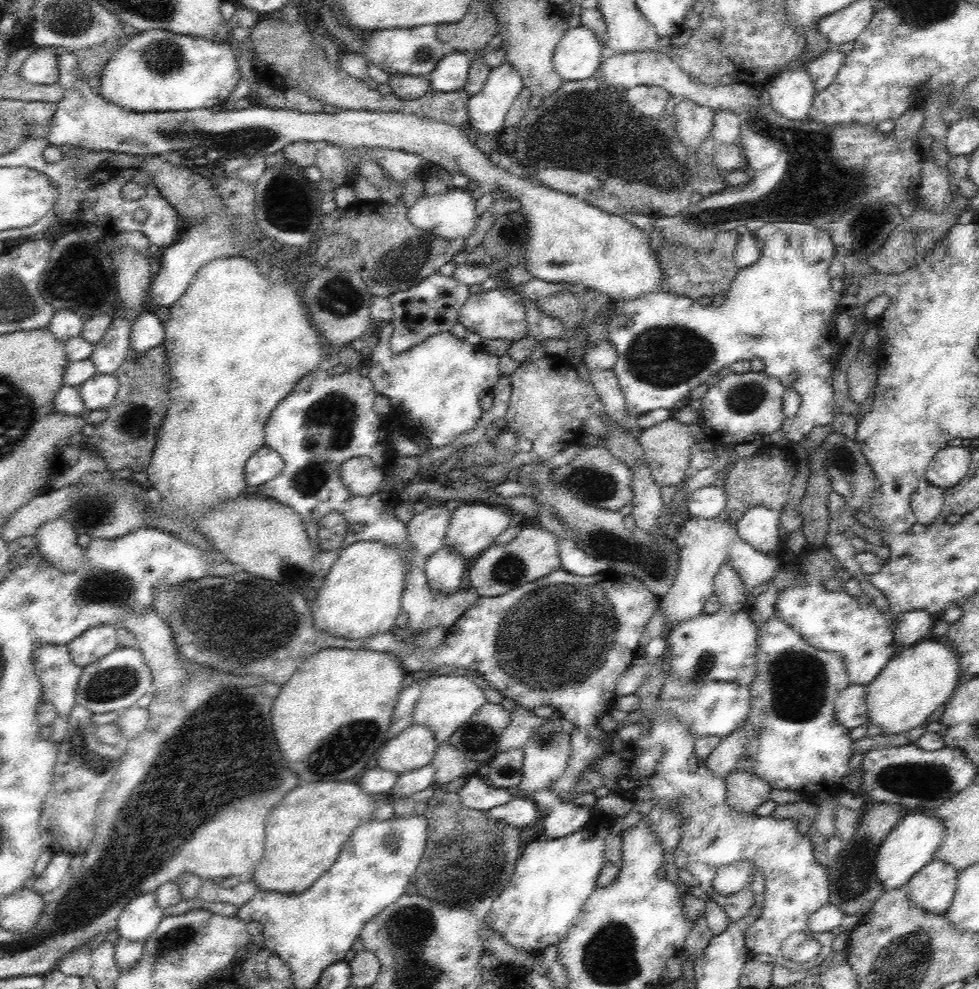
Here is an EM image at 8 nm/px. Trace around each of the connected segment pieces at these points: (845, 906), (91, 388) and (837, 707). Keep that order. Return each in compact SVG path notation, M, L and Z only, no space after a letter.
M870 803L861 810L858 829L854 836L837 855L832 855L834 866L828 872L830 880L830 906L836 906L844 914L852 914L858 918L866 916L876 900L885 891L884 886L877 880L875 874L875 857L880 849L881 842L888 833L902 820L904 806L890 803Z
M94 374L80 388L84 407L91 411L102 410L115 400L119 381L114 374Z
M853 684L839 692L834 702L834 710L840 725L849 729L868 725L870 719L865 702L865 685Z

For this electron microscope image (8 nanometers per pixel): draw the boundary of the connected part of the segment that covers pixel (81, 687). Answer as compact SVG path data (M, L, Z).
M121 645L96 663L81 669L75 690L75 704L85 706L93 714L121 712L136 705L146 694L152 694L153 678L143 652L136 647Z

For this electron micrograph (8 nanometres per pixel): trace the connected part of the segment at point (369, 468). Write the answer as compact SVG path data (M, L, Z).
M356 456L345 460L340 469L341 481L352 495L370 498L379 492L384 480L380 465L372 462L368 456Z

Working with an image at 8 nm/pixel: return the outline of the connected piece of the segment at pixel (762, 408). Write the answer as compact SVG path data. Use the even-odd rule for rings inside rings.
M731 372L724 378L720 378L718 384L710 386L708 392L704 394L702 400L702 409L699 414L698 424L704 431L705 441L712 445L740 445L750 443L757 438L770 435L781 429L785 417L792 417L800 408L802 397L793 388L784 387L777 379L762 373L736 373Z

